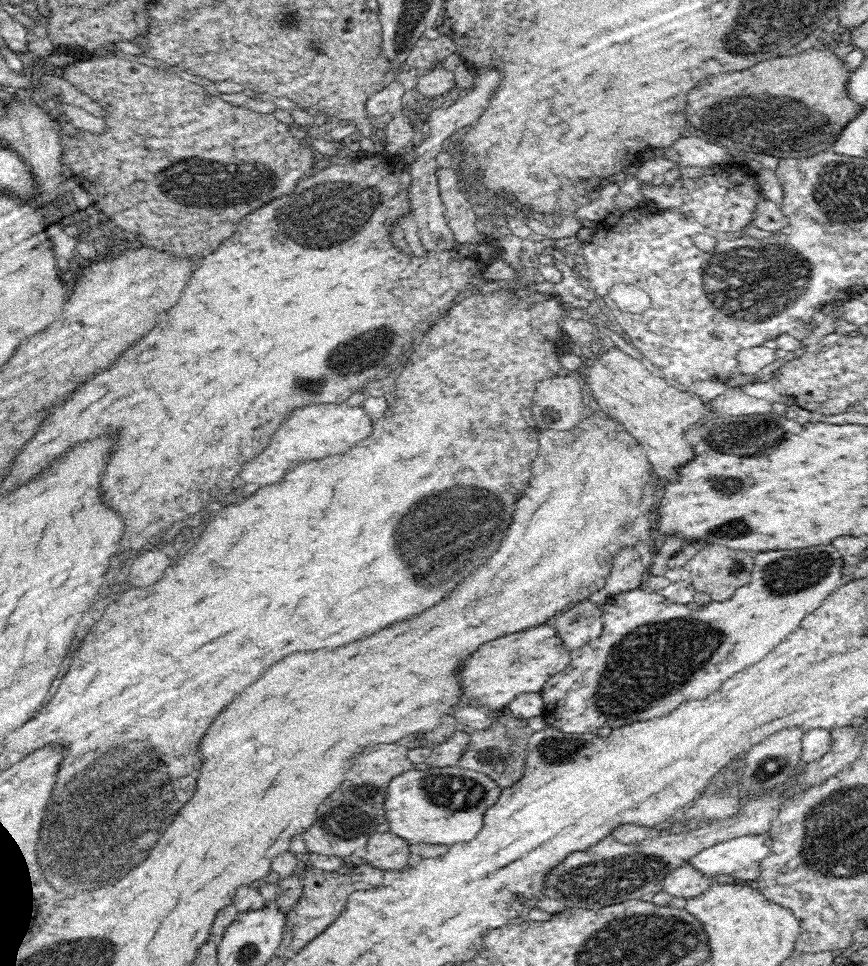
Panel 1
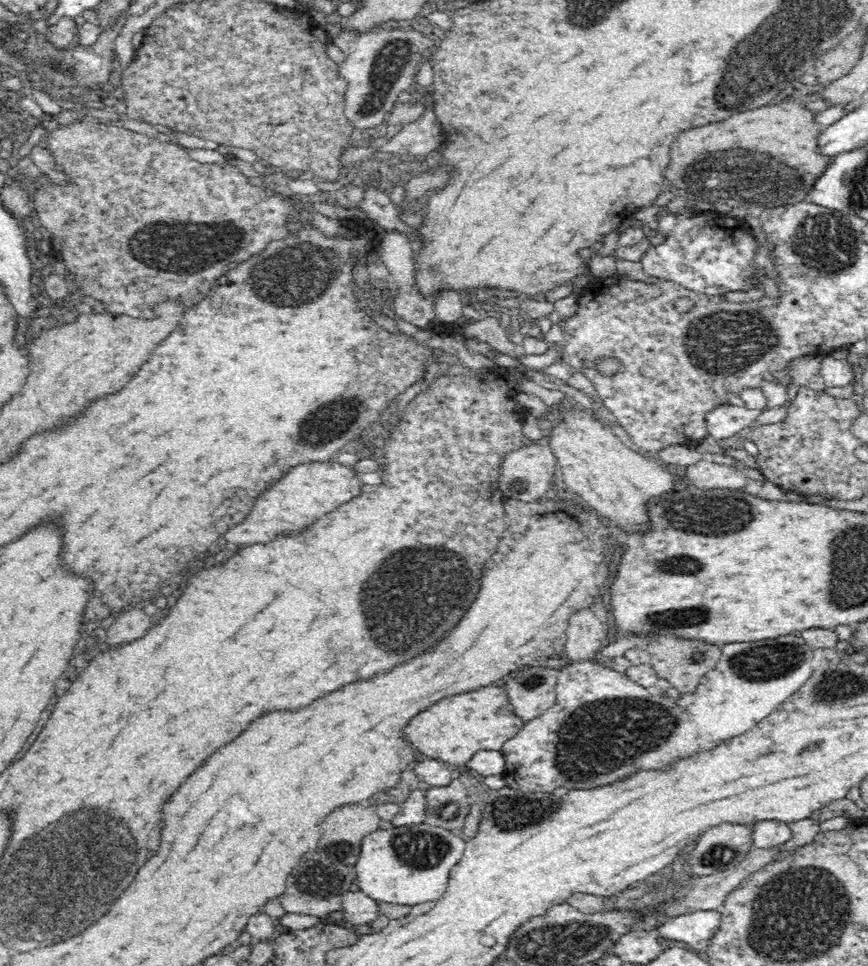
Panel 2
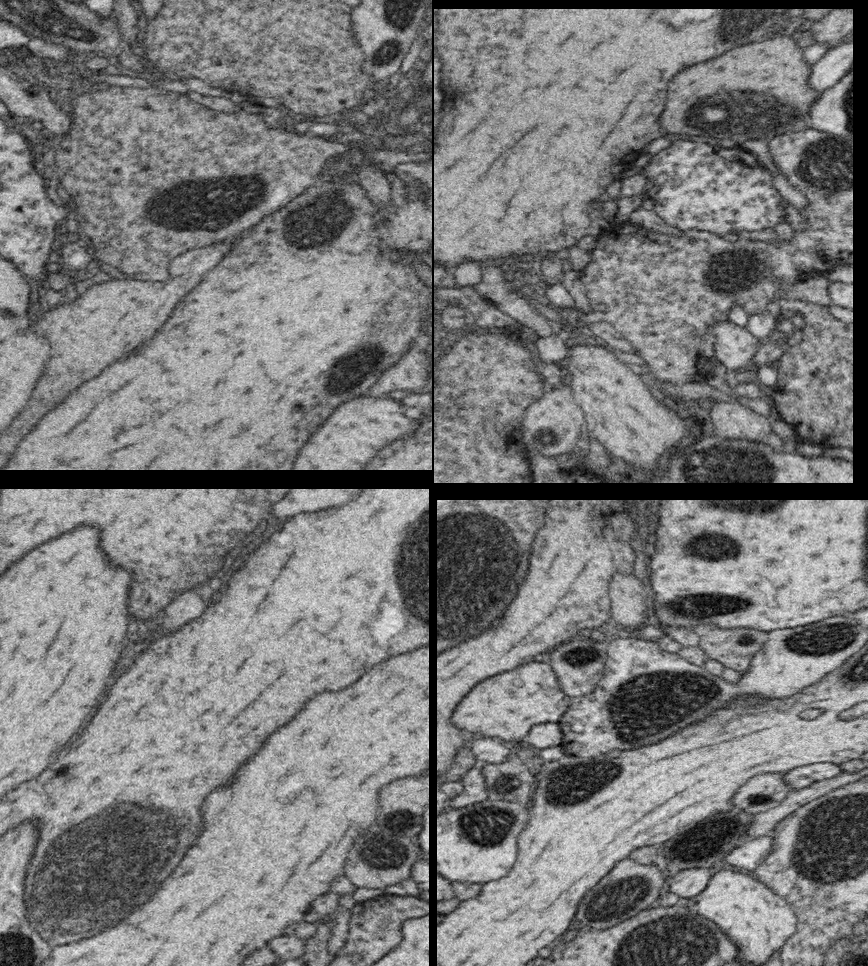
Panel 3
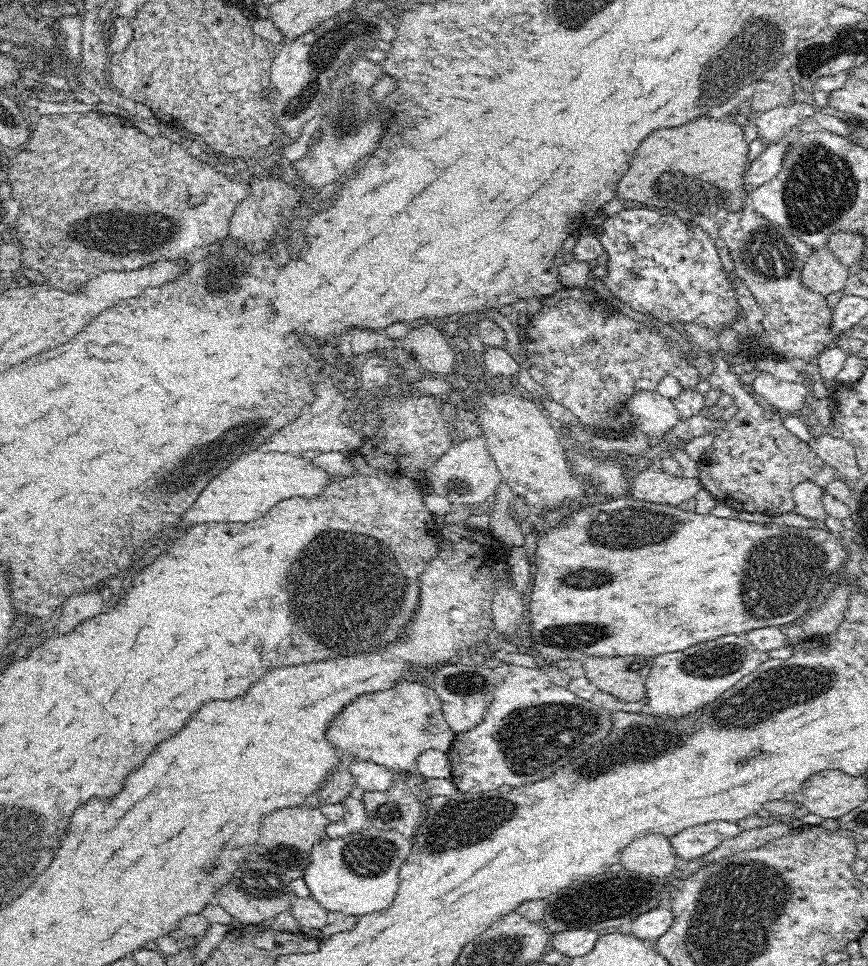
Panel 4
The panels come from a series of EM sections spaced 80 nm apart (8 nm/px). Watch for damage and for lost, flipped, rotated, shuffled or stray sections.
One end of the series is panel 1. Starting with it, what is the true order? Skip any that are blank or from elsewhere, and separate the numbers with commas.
1, 2, 3, 4

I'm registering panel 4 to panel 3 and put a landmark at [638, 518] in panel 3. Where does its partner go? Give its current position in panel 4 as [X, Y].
[529, 553]

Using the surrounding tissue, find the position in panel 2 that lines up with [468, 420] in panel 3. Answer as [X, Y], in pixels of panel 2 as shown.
[441, 467]

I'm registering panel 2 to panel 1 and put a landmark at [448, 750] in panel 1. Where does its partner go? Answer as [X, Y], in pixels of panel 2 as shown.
[413, 806]

